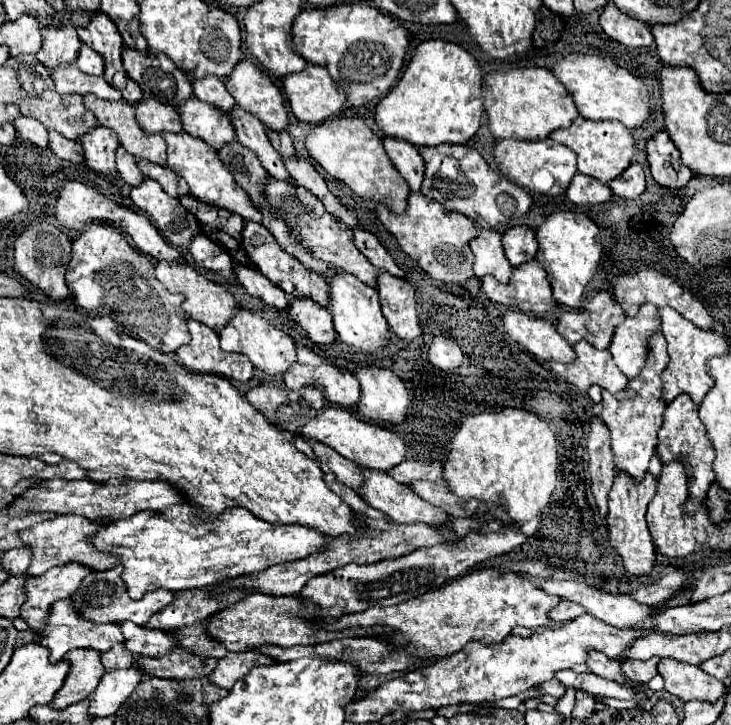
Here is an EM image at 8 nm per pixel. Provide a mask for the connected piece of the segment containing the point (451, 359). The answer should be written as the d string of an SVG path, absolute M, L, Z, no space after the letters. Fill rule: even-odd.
M436 336L430 350L428 350L428 362L438 370L454 370L462 366L462 350L452 338Z

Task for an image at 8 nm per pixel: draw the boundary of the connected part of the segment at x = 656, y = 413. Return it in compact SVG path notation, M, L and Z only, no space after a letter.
M658 332L650 338L648 348L650 348L650 358L646 360L640 376L630 380L630 384L628 384L632 396L616 398L604 390L602 392L602 412L600 412L600 420L610 430L610 448L614 454L616 470L630 474L630 478L634 478L636 482L644 480L648 462L650 462L656 442L658 442L656 434L662 426L662 416L666 410L666 404L662 400L662 378L660 376L662 376L664 368L668 366L668 354L666 354L666 340L664 340L662 332Z

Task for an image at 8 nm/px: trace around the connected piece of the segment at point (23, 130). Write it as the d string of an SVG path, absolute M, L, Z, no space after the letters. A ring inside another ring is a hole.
M20 116L14 120L14 128L18 132L18 136L22 136L24 140L32 142L38 148L46 148L48 146L48 130L34 118L26 118Z

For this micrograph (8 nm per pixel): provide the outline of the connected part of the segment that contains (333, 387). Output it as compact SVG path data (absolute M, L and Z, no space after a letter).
M302 342L296 344L298 360L282 376L288 390L298 390L302 386L316 386L322 390L330 404L340 408L352 408L360 400L360 384L354 374L342 374L336 366L328 364L324 358L314 354Z

